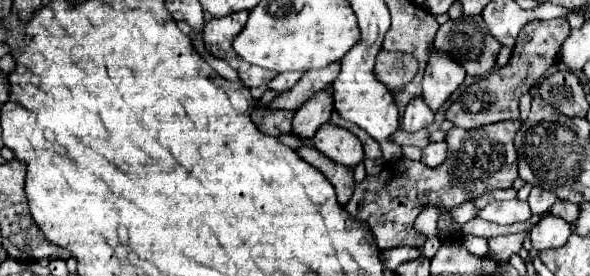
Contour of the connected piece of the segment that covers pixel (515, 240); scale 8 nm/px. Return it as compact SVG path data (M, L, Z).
M523 232L523 234L511 234L511 236L495 236L495 238L489 238L491 254L495 258L509 260L511 254L517 254L521 250L521 244L523 244L523 238L525 236L527 236L527 232Z

